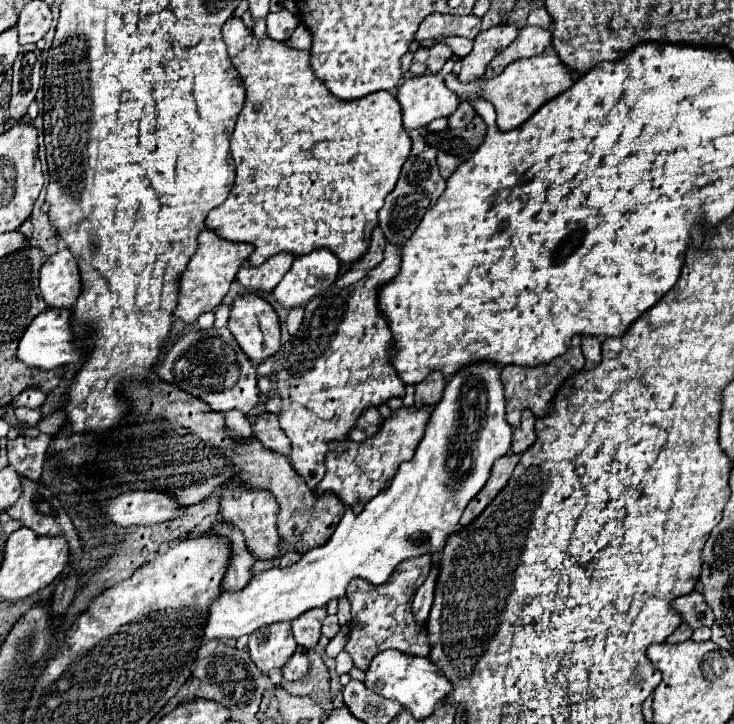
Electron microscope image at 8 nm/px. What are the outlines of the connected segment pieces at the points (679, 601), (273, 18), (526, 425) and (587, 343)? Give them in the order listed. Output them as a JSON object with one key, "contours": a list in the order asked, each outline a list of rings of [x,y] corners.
{"contours":[[[[692,591],[688,595],[682,595],[682,597],[676,597],[672,601],[672,609],[680,613],[680,617],[692,627],[702,627],[702,625],[712,625],[714,623],[714,615],[710,611],[710,607],[704,603],[704,597],[702,593],[698,591]]],[[[280,9],[278,13],[270,13],[266,17],[268,37],[272,37],[274,41],[284,41],[294,33],[298,23],[300,23],[300,19],[296,19],[296,15],[290,13],[288,9]]],[[[524,409],[522,413],[522,423],[518,427],[514,427],[514,435],[512,435],[512,453],[524,453],[532,443],[534,443],[534,421],[536,417],[532,415],[532,411]]],[[[594,335],[582,337],[582,351],[586,357],[584,369],[594,369],[600,363],[600,345],[602,345],[602,337],[594,337]]]]}

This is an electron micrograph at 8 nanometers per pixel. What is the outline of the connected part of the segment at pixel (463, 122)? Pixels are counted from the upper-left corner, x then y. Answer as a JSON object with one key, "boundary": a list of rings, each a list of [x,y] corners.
{"boundary":[[[460,101],[458,109],[448,117],[448,121],[450,121],[450,127],[466,127],[476,115],[478,113],[470,101]]]}

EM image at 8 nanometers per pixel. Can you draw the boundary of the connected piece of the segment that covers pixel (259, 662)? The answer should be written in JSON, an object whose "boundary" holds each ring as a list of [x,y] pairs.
{"boundary":[[[274,623],[272,627],[260,627],[260,631],[254,631],[248,641],[250,659],[262,673],[282,669],[294,651],[296,641],[292,639],[290,623]]]}

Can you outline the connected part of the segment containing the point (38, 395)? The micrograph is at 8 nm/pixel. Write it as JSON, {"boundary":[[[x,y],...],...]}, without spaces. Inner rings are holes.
{"boundary":[[[28,389],[28,391],[20,393],[20,397],[16,397],[16,399],[12,401],[12,405],[14,405],[14,407],[24,405],[24,407],[36,409],[36,407],[40,407],[40,405],[44,403],[44,399],[46,399],[46,393],[44,393],[44,391],[40,391],[40,389]]]}

